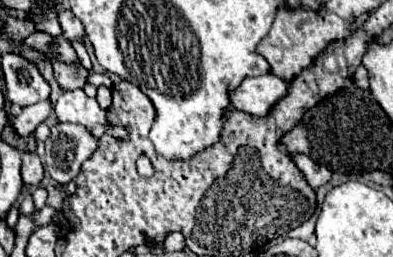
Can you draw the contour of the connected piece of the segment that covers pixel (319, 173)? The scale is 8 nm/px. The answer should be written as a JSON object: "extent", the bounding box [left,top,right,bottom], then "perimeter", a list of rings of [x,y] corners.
{"extent":[293,155,331,189],"perimeter":[[[297,155],[297,157],[293,157],[293,161],[301,169],[301,173],[305,175],[305,179],[309,181],[309,185],[313,189],[331,181],[331,171],[325,165],[317,165],[313,159],[309,159],[305,155]]]}

